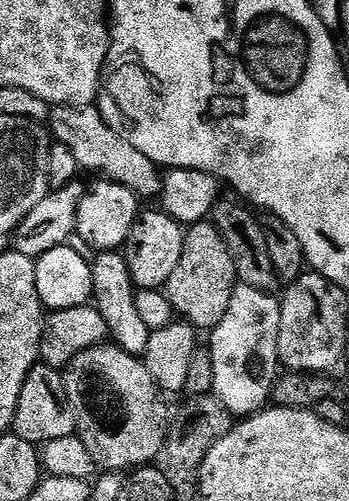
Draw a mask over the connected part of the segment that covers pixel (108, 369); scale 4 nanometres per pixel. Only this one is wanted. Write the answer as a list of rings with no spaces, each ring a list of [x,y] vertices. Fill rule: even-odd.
[[[114,344],[90,346],[85,348],[85,352],[70,355],[68,362],[71,363],[62,375],[73,413],[75,434],[88,449],[96,467],[104,471],[127,472],[154,463],[162,455],[166,442],[167,415],[161,402],[162,393],[146,364]]]

